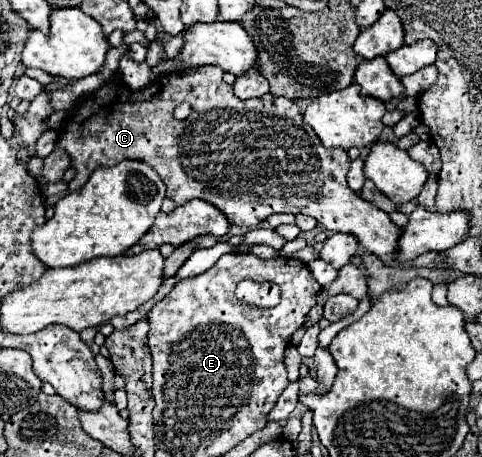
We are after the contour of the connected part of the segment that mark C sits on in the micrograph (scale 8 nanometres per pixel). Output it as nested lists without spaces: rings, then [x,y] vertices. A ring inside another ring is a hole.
[[[206,65],[192,75],[168,73],[140,91],[130,91],[124,81],[112,79],[110,85],[92,93],[94,97],[80,99],[80,105],[72,109],[66,131],[58,141],[58,145],[64,145],[72,157],[72,167],[76,169],[76,177],[68,183],[70,191],[78,191],[98,167],[112,167],[124,159],[138,159],[148,163],[160,175],[166,185],[166,197],[176,205],[184,205],[192,199],[204,199],[222,209],[232,225],[240,227],[254,227],[274,213],[304,213],[314,217],[326,231],[340,231],[358,237],[360,245],[380,257],[386,265],[400,265],[396,263],[400,229],[384,211],[364,201],[358,193],[352,193],[346,181],[346,173],[350,169],[346,151],[326,149],[312,127],[304,123],[300,107],[294,101],[274,97],[272,93],[264,95],[264,99],[240,101],[232,93],[232,85],[228,85],[222,75],[224,71],[220,67]],[[182,101],[192,105],[192,115],[186,121],[176,121],[172,113]]]

